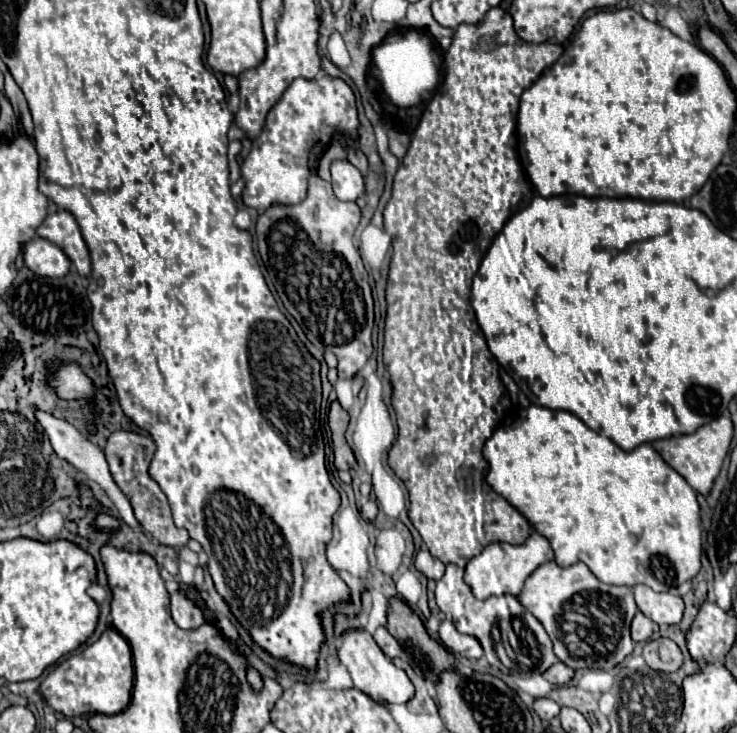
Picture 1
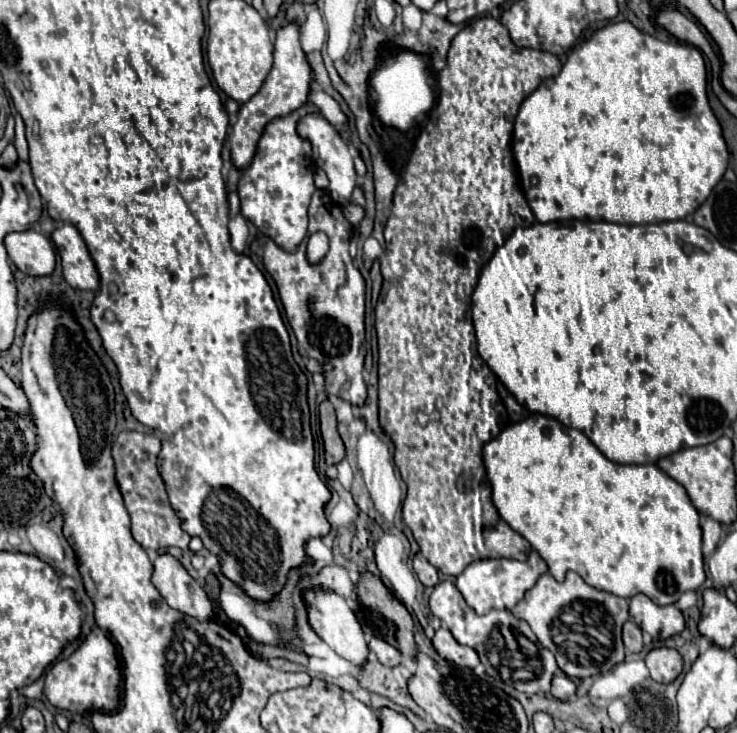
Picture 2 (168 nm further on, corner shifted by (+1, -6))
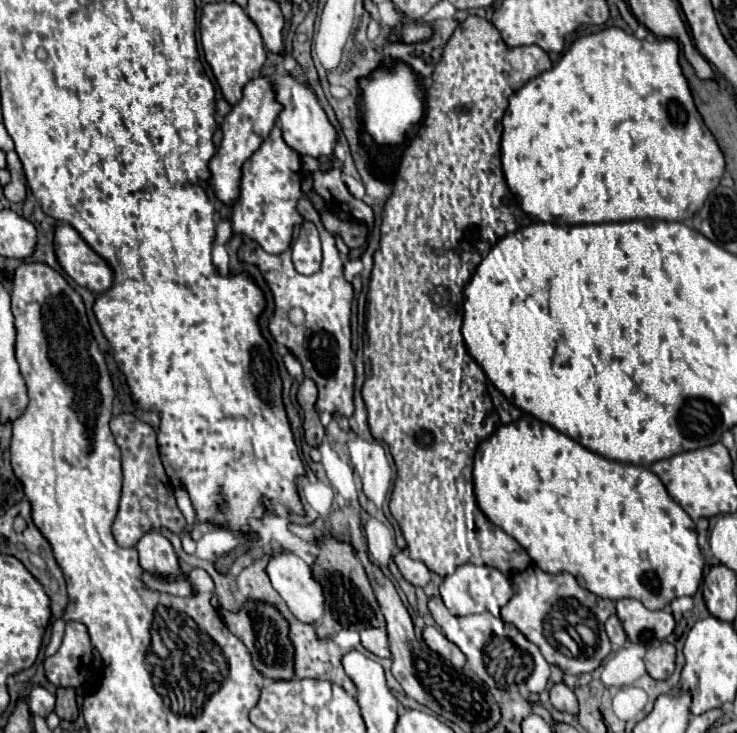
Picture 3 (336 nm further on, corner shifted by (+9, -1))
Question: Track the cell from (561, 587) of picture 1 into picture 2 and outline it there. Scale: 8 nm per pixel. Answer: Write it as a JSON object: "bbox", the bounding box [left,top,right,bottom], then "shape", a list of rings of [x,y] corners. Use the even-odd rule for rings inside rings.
{"bbox":[513,572,631,678],"shape":[[[545,572],[537,584],[525,592],[523,600],[513,608],[513,614],[531,626],[539,642],[553,652],[557,666],[571,678],[609,672],[625,658],[621,628],[631,618],[629,602],[591,588],[577,572],[569,572],[563,582],[557,582],[549,572]]]}

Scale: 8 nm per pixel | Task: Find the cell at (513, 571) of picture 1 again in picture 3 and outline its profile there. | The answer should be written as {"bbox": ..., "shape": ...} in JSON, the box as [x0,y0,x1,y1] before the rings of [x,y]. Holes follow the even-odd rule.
{"bbox":[439,563,513,617],"shape":[[[465,563],[465,565],[457,567],[457,571],[451,577],[443,579],[439,593],[441,593],[441,599],[443,599],[443,603],[451,615],[463,617],[463,615],[489,611],[491,615],[499,617],[499,609],[511,599],[513,589],[511,589],[509,577],[503,575],[501,571],[497,571],[493,567],[485,567],[485,565],[477,567],[473,563]]]}

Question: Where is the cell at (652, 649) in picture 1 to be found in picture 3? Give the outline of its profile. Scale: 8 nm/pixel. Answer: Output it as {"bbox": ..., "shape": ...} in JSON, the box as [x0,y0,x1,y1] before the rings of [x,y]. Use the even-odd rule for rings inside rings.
{"bbox":[645,643,675,679],"shape":[[[659,643],[649,647],[645,653],[645,665],[653,679],[667,679],[675,671],[675,645]]]}

